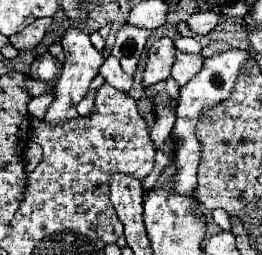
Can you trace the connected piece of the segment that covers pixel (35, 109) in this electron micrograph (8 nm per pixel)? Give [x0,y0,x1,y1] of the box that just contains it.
[28,93,54,119]

